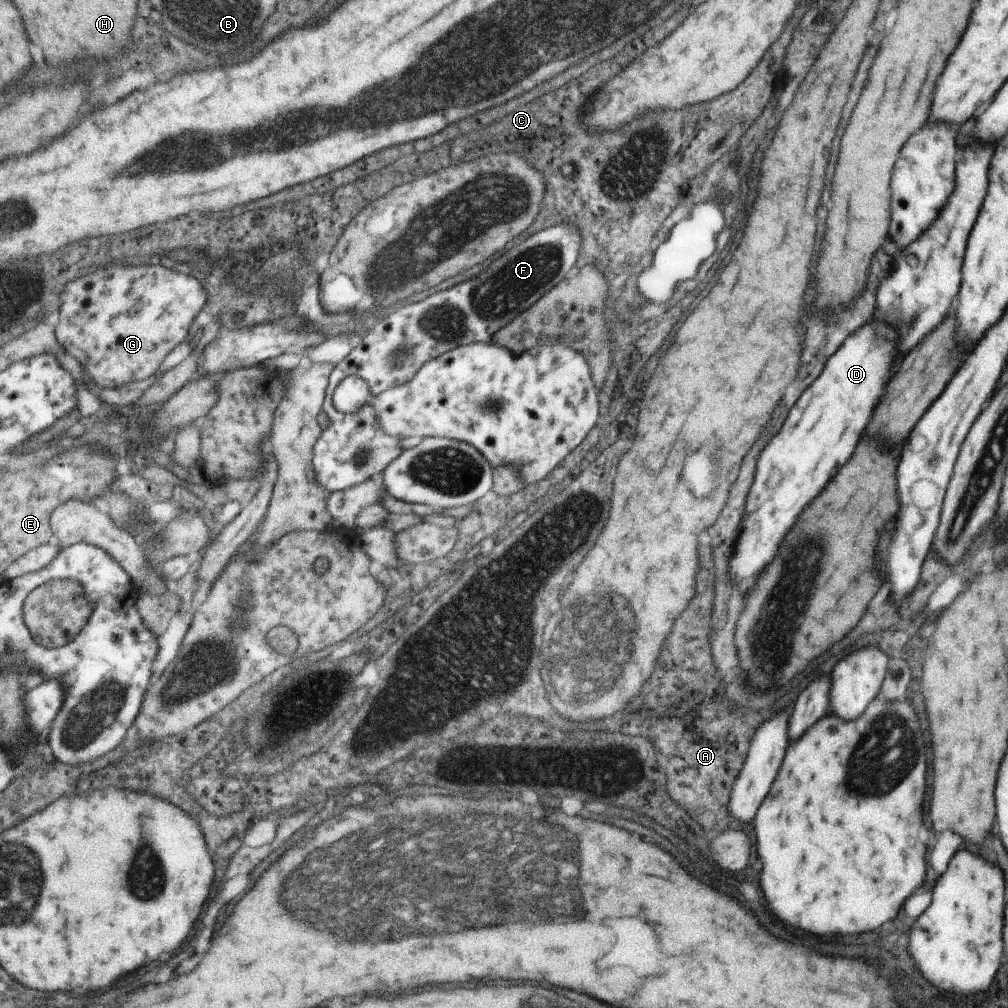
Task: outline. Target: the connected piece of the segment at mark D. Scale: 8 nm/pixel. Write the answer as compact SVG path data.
M871 320L845 340L845 348L841 348L833 360L825 362L819 378L797 398L781 430L769 440L757 460L755 482L749 488L740 533L728 562L730 577L737 584L750 584L763 572L797 514L835 474L835 466L847 462L883 394L895 360L895 330L879 320Z

